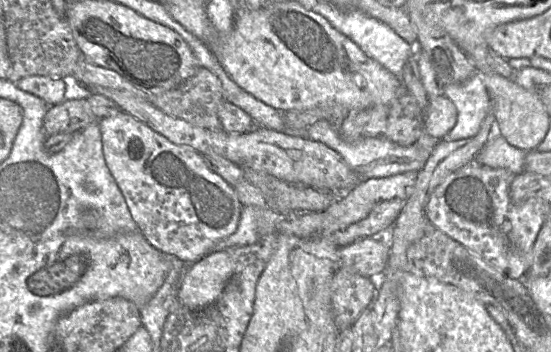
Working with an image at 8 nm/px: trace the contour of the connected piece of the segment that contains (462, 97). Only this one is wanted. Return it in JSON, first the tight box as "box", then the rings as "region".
{"box":[443,72,492,141],"region":[[[479,72],[462,83],[444,86],[444,95],[456,106],[458,118],[454,128],[443,140],[459,141],[478,134],[492,109],[490,94]]]}

